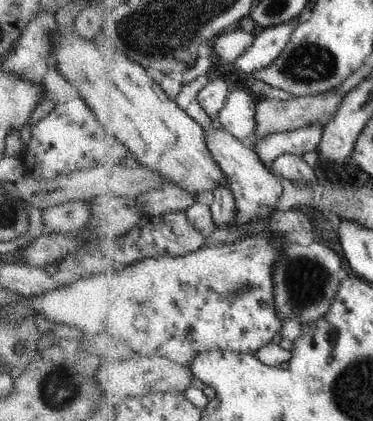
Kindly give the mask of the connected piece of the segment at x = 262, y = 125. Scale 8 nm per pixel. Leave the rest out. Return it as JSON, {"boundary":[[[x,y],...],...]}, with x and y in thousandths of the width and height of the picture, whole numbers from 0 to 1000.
{"boundary":[[[863,223],[828,226],[815,230],[786,233],[777,238],[751,238],[748,233],[697,235],[689,252],[689,290],[692,309],[686,309],[686,330],[702,333],[702,323],[724,323],[724,318],[748,318],[751,314],[799,311],[836,295],[869,295],[879,299],[890,285],[901,285],[912,252],[922,247],[922,238],[933,233],[933,223],[914,228],[912,223]]]}

